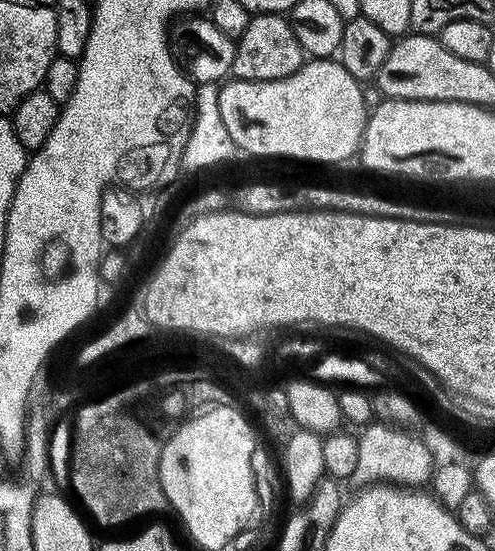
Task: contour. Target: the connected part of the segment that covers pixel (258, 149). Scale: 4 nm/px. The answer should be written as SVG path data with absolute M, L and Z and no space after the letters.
M311 58L304 62L296 72L280 80L228 79L219 89L221 119L225 122L225 127L229 130L229 135L233 138L235 147L240 153L248 152L251 156L284 156L287 160L312 160L315 164L339 164L342 160L349 159L350 156L354 157L363 142L363 131L369 115L369 103L367 104L367 100L359 88L362 88L360 81L355 80L353 74L349 74L349 70L345 70L343 64L331 58Z

